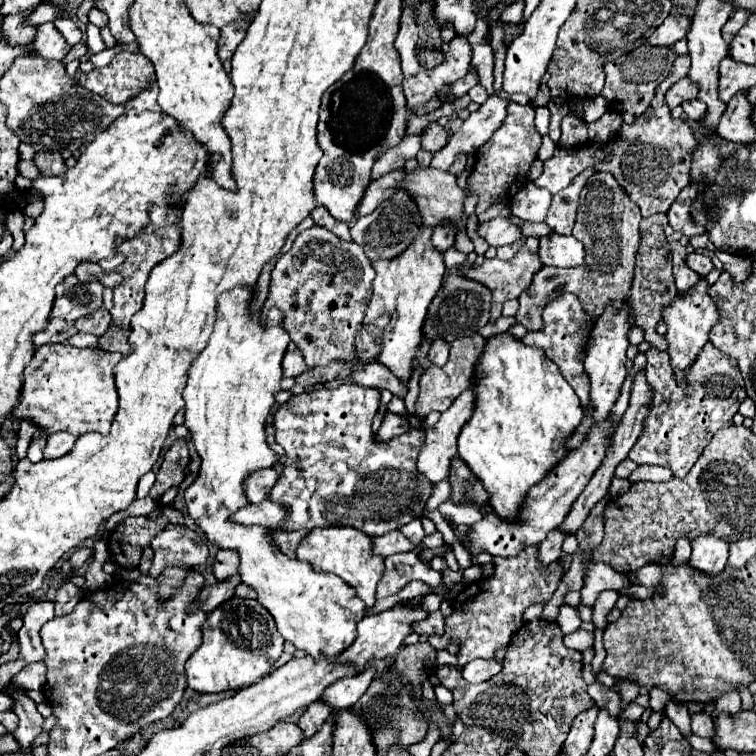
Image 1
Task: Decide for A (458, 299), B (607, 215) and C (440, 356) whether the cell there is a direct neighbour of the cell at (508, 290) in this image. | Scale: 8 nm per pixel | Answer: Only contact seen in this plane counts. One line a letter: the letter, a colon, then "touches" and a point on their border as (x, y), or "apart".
A: touches (480, 284)
B: touches (530, 283)
C: apart

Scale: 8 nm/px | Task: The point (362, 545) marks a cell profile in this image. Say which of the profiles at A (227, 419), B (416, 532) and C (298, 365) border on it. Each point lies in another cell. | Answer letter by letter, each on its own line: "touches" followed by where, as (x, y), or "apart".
A: touches (336, 576)
B: apart
C: apart

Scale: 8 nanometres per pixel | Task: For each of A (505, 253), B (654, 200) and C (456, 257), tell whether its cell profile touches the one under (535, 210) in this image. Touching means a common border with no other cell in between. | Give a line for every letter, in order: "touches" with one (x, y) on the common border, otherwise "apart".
A: apart
B: touches (542, 187)
C: apart

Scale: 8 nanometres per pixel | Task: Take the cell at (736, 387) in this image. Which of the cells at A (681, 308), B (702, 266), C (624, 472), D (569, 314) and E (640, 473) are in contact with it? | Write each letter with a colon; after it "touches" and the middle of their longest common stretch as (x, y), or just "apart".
A: touches (689, 367)
B: apart
C: touches (633, 460)
D: apart
E: touches (660, 466)

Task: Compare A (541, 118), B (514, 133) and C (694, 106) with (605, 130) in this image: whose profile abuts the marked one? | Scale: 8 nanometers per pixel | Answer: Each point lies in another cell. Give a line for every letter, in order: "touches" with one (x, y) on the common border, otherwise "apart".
A: apart
B: apart
C: apart

